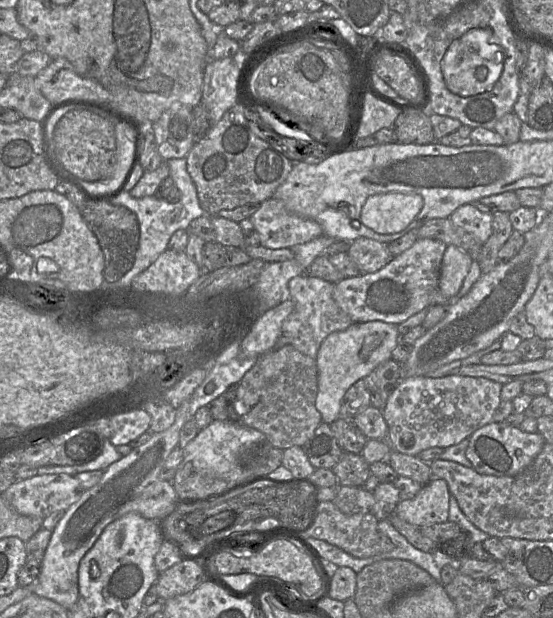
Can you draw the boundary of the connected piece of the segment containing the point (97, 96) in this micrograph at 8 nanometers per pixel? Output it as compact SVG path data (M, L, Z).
M65 58L52 59L35 78L37 87L51 104L82 101L106 107L104 102L112 102L111 94L100 83L77 74Z

